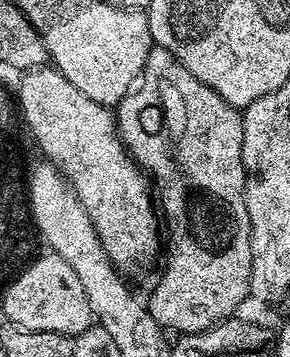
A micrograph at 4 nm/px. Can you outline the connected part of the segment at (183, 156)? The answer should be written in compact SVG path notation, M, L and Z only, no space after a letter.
M154 45L152 51L147 55L145 71L140 78L135 91L130 91L123 100L115 107L117 119L117 131L121 135L121 142L129 150L129 156L141 166L142 170L151 178L155 186L156 196L159 198L159 209L163 214L163 225L167 230L167 252L164 254L165 266L161 269L161 282L150 291L147 296L147 304L151 315L160 323L161 328L166 331L178 329L178 334L202 333L208 329L213 329L220 321L230 320L233 313L241 304L245 297L250 296L251 287L251 219L247 215L247 203L245 202L245 168L243 167L243 116L238 109L229 105L217 94L214 89L207 87L191 73L183 63L169 49L164 49Z

